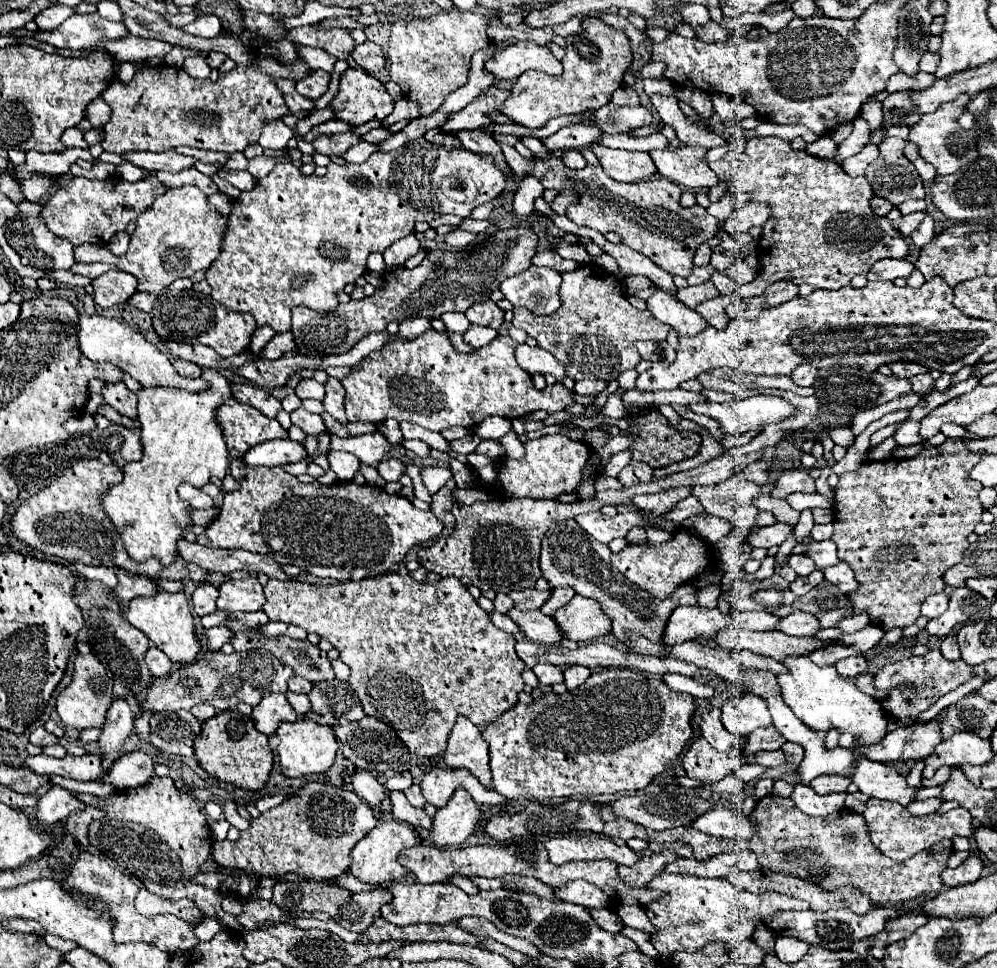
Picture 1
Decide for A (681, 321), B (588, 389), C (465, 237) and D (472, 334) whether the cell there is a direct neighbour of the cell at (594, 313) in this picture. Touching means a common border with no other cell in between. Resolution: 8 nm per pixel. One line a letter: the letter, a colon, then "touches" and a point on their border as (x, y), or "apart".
A: touches (658, 319)
B: touches (592, 379)
C: apart
D: apart

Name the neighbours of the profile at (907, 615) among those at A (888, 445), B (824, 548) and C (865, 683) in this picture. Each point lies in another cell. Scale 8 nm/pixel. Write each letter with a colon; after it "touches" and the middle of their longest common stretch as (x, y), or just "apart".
A: touches (879, 460)
B: touches (836, 549)
C: apart

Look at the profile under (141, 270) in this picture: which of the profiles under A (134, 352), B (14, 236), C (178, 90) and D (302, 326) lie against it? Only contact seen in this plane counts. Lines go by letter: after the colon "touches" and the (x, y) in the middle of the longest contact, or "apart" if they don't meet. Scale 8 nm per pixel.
A: apart
B: touches (73, 255)
C: apart
D: apart

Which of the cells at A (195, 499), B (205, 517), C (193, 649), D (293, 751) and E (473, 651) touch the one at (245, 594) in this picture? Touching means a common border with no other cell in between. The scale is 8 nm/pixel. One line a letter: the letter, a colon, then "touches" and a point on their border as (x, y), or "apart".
A: apart
B: apart
C: apart
D: apart
E: touches (264, 597)

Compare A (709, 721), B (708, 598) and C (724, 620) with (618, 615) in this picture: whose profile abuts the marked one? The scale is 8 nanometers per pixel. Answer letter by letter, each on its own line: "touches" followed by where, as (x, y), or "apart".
A: apart
B: touches (697, 597)
C: touches (670, 616)

